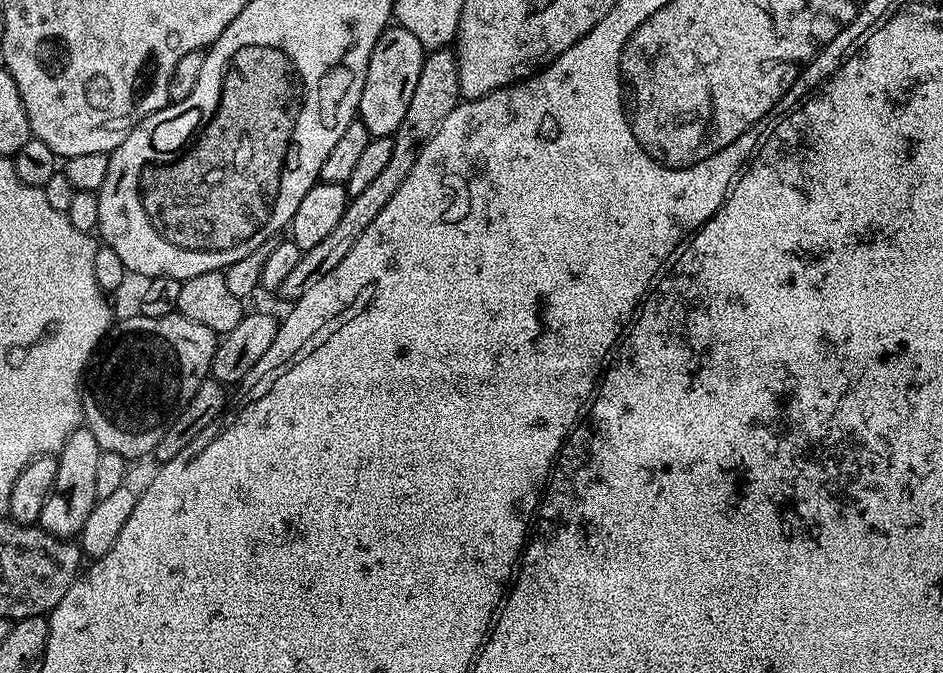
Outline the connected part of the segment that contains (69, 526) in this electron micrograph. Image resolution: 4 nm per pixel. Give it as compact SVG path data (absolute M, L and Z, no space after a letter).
M87 426L78 427L68 435L56 456L58 478L54 478L54 486L46 498L46 506L42 506L39 527L61 538L79 537L83 523L97 501L97 467L100 454L98 438L94 438Z

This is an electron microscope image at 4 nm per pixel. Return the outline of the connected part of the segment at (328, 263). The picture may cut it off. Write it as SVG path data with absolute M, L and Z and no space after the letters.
M448 46L429 51L424 58L422 74L418 74L418 86L414 86L414 95L406 109L406 118L402 118L402 126L398 126L395 136L392 137L394 150L390 153L390 162L386 162L386 167L374 177L370 186L366 186L366 190L362 190L362 194L349 199L338 226L334 226L334 230L330 230L330 234L326 234L326 238L322 238L318 246L307 249L301 255L298 266L290 270L286 282L282 282L278 289L279 295L284 295L288 302L295 302L302 294L306 294L306 290L310 290L310 286L314 286L321 278L326 278L326 274L330 274L330 270L334 270L334 266L338 266L338 262L342 262L342 258L350 254L350 250L354 250L354 242L362 238L362 230L366 230L366 226L370 226L370 222L374 222L374 218L382 214L386 202L390 202L398 186L406 182L406 174L414 170L414 162L418 162L418 154L422 154L426 142L434 138L438 126L446 122L450 110L454 110L461 100L455 51Z

